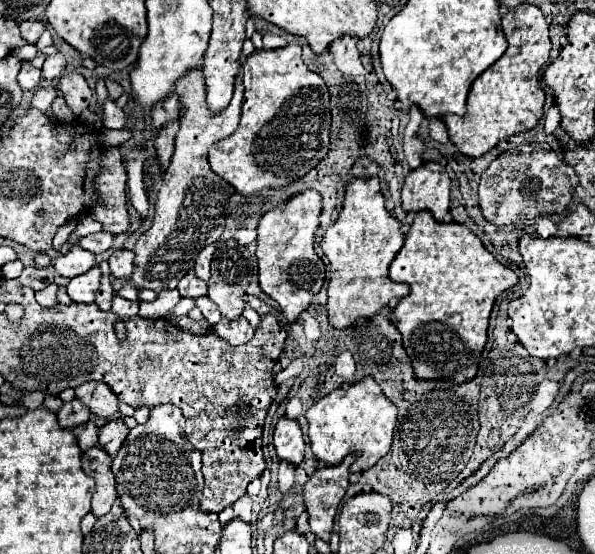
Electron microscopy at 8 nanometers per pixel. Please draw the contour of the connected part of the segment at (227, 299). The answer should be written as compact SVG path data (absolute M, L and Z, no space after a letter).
M221 240L217 242L217 250L211 262L211 278L209 278L209 298L217 304L217 308L221 310L223 318L227 320L237 320L243 314L245 308L245 290L253 278L253 270L257 266L257 260L249 254L249 250L241 244L237 244L237 240Z

